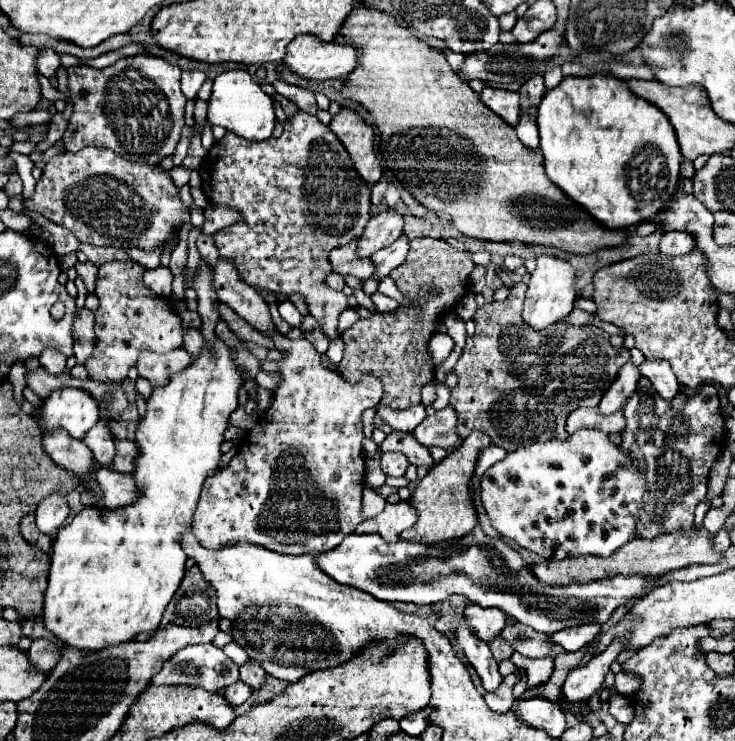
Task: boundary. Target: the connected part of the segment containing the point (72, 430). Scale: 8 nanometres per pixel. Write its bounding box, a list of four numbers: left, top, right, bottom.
[40,389,98,439]

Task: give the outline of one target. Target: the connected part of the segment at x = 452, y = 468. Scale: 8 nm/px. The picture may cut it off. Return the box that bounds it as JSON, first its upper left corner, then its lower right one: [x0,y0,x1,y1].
[400,431,492,545]

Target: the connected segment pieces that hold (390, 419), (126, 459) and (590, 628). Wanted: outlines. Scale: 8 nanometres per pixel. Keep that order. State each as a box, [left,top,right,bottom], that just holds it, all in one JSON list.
[[376,405,426,431],[112,441,138,473],[548,623,600,651]]

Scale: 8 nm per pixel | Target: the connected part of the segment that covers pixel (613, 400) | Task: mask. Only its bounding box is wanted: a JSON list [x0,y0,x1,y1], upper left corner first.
[598,363,640,415]

